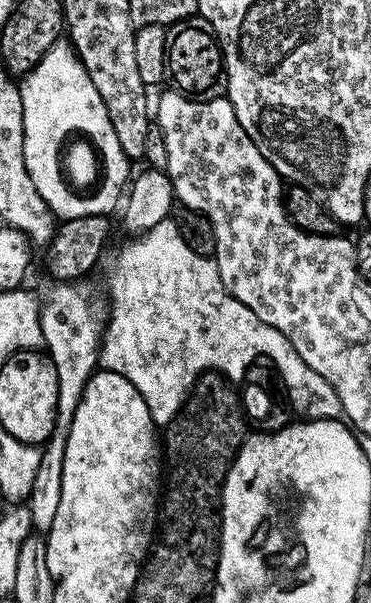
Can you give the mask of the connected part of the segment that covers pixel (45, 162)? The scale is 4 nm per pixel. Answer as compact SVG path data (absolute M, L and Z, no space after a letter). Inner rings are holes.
M68 41L54 43L50 52L25 72L23 79L26 80L21 80L20 86L24 113L24 165L28 169L28 177L32 177L32 185L36 185L36 193L44 197L59 220L110 215L118 198L119 203L123 198L124 188L132 175L132 163L126 158L124 149L120 149L120 140L116 137L116 129L112 129L108 109L104 109L104 101L100 93L96 93L96 85L92 85L92 77L88 77L72 44ZM70 127L82 127L82 131L90 131L90 135L98 139L102 155L106 155L106 187L102 187L94 199L74 199L74 195L62 187L62 179L58 179L54 151L58 151L58 139L62 139L62 131L70 131Z

